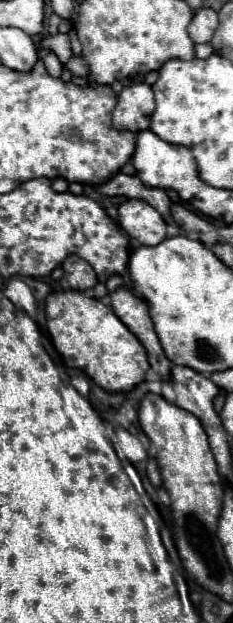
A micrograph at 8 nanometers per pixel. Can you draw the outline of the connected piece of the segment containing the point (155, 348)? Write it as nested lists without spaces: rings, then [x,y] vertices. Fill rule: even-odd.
[[[120,287],[110,293],[112,309],[122,319],[122,323],[140,339],[144,349],[148,351],[150,367],[164,379],[170,377],[172,363],[164,357],[162,345],[158,341],[158,335],[154,333],[154,325],[150,321],[148,305],[144,299],[140,299],[132,289]]]

